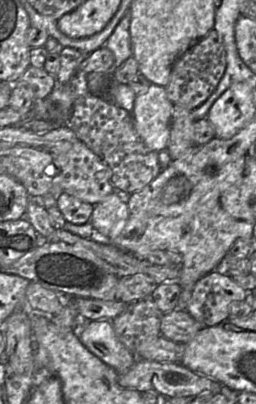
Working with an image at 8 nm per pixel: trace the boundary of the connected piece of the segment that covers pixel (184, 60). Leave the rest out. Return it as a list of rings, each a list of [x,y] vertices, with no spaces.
[[[212,29],[193,44],[173,64],[170,80],[166,86],[168,99],[188,110],[200,106],[213,93],[226,69],[226,51],[222,38]]]

